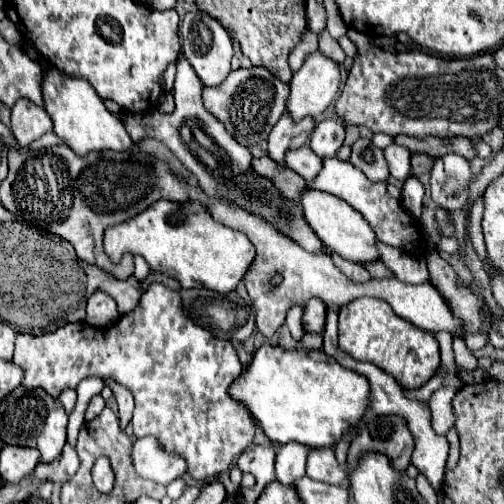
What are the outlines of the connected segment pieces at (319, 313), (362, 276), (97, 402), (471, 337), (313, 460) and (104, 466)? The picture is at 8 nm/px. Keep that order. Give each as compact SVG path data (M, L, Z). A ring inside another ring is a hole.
M309 300L303 314L303 330L307 334L321 334L325 328L325 306L321 300Z
M331 254L331 258L333 258L335 266L337 266L349 280L355 280L355 282L369 282L369 280L371 280L369 272L367 272L361 264L357 264L357 262L349 262L349 260L341 258L339 254Z
M93 396L91 402L89 402L89 406L87 406L87 410L85 410L85 420L87 420L87 422L93 420L103 408L105 408L105 400L103 400L101 396Z
M480 332L480 333L468 334L465 337L464 341L468 350L473 352L485 346L489 342L489 339L484 332Z
M331 448L311 450L307 456L307 476L313 480L321 480L327 484L341 484L345 482L345 470L335 460Z
M99 458L93 466L93 482L99 492L109 492L113 488L113 476L111 476L111 466L107 460Z

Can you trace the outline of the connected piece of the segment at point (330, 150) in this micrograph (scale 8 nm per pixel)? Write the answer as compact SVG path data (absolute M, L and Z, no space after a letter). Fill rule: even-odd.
M323 120L313 130L309 146L317 156L325 158L335 156L337 150L343 146L343 140L345 140L345 124L339 124L339 120Z

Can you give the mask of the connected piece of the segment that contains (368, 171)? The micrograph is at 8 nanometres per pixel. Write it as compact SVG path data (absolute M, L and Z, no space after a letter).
M359 138L351 150L351 164L359 168L371 182L387 182L387 162L383 160L383 150L373 146L371 140Z

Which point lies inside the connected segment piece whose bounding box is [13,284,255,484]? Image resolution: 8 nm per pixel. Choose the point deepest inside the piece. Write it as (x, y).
(179, 375)

